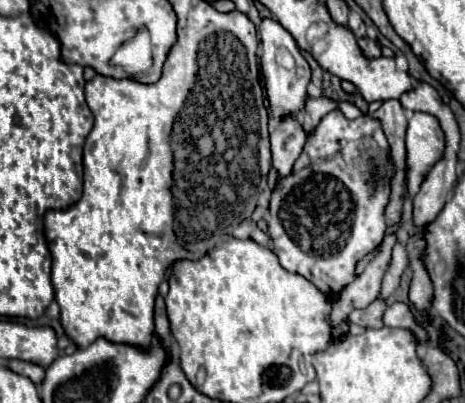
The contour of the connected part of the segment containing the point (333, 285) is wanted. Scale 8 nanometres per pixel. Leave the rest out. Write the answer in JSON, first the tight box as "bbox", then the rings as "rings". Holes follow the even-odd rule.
{"bbox":[269,109,393,295],"rings":[[[339,109],[327,113],[313,135],[309,135],[301,157],[295,161],[291,175],[277,181],[271,195],[269,237],[273,251],[285,271],[297,273],[311,281],[323,295],[339,295],[349,283],[355,281],[355,267],[359,259],[371,253],[383,239],[385,215],[383,209],[389,201],[389,181],[393,165],[389,161],[389,145],[381,131],[381,125],[371,115],[361,115],[349,121]],[[349,145],[361,145],[363,159],[345,161],[343,151]]]}

